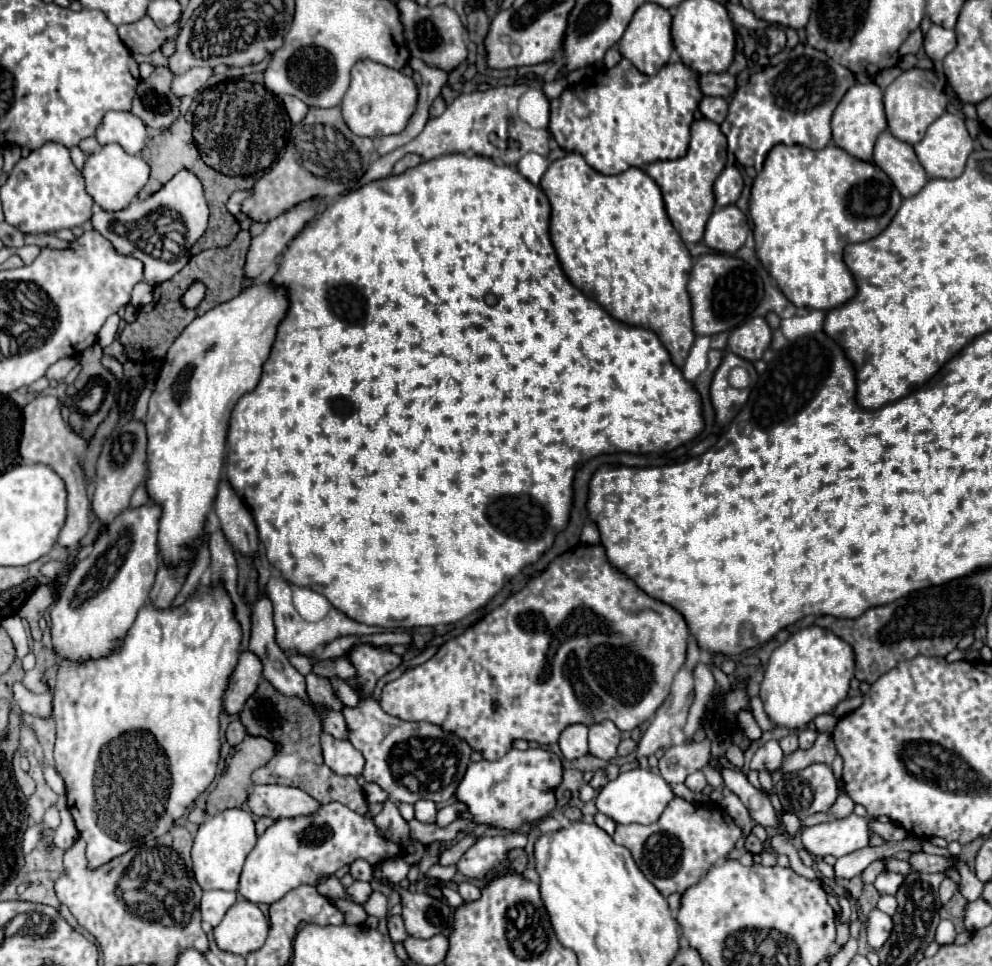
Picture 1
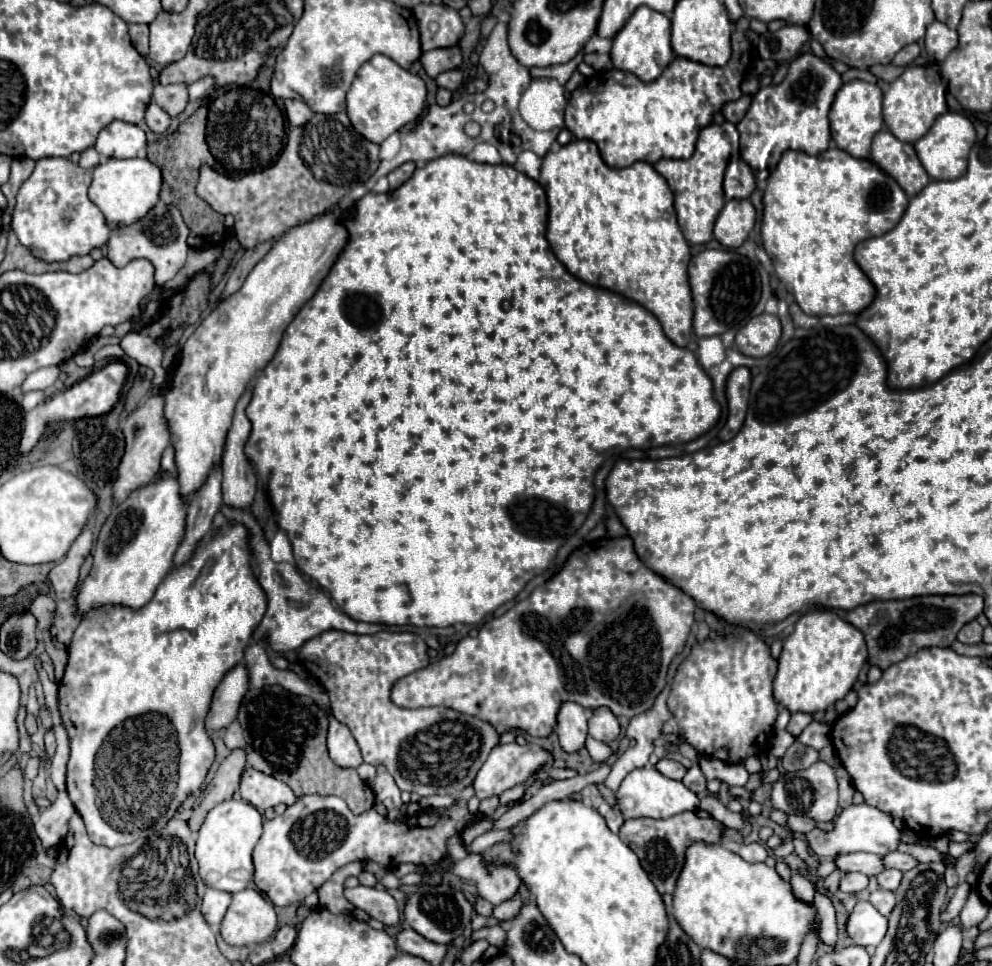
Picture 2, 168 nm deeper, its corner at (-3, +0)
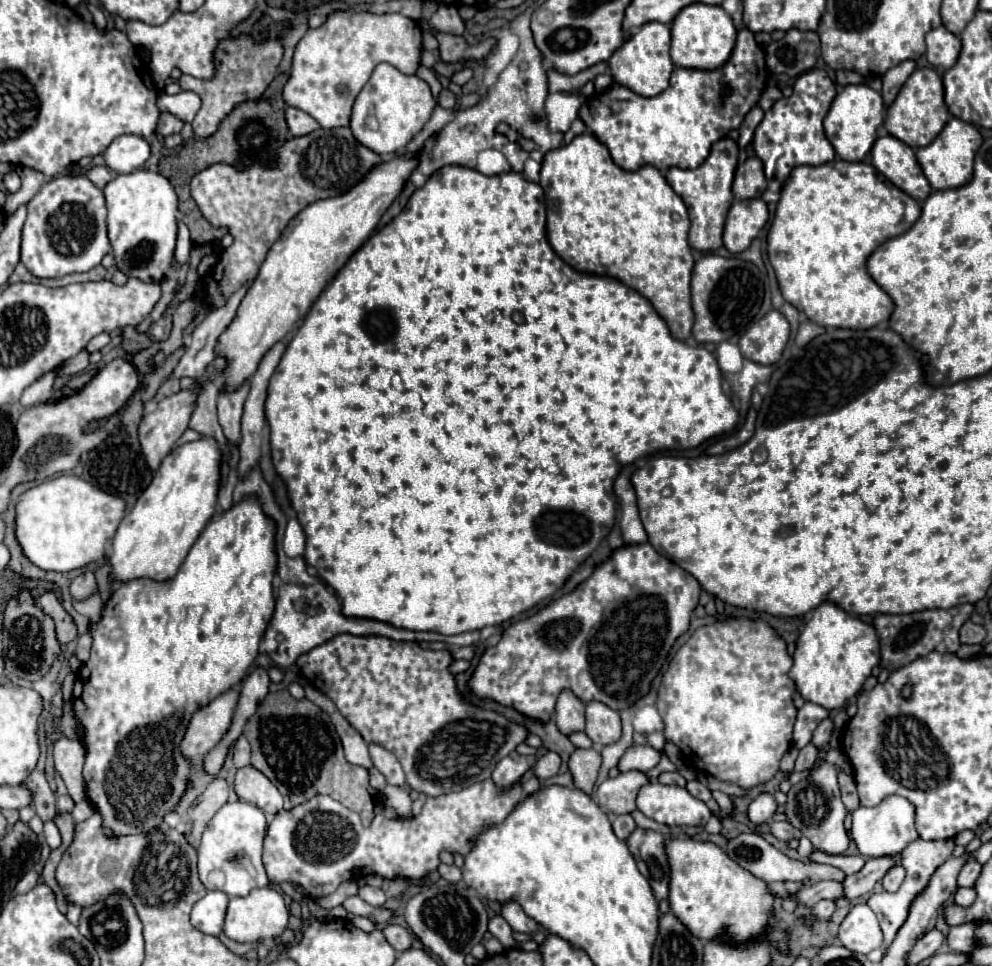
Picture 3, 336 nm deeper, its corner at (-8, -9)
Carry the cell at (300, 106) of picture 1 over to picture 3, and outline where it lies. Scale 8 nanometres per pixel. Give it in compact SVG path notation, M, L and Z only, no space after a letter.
M292 106L286 108L286 122L288 122L292 136L304 136L304 134L310 134L316 128L320 128L320 124L310 114L306 114L298 108L292 108Z

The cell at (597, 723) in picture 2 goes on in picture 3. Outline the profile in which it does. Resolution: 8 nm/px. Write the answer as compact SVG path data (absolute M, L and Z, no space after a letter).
M590 702L586 704L586 730L584 732L596 746L614 744L622 736L620 714L602 702Z

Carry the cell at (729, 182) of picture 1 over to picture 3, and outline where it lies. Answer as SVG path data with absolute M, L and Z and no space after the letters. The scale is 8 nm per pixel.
M748 158L742 166L738 166L734 174L732 194L736 200L754 200L760 198L766 190L766 178L762 172L762 162L758 158Z

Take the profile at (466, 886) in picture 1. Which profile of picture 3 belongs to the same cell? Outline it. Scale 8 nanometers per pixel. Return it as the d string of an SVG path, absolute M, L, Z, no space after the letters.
M494 916L490 922L488 922L488 930L492 932L492 936L496 936L502 946L508 950L508 948L514 948L516 942L512 940L512 928L508 926L508 922L502 918L502 916Z

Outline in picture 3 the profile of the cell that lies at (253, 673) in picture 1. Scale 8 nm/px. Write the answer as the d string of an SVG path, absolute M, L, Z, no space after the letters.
M228 690L192 716L180 744L180 750L186 758L208 754L210 750L214 750L214 746L218 746L226 730L230 730L230 722L238 706L238 694L238 690Z

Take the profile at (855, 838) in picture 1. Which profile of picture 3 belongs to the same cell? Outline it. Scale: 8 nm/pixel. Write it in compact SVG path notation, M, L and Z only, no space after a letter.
M888 796L874 808L858 808L852 812L850 838L856 842L858 852L866 858L900 854L910 842L918 838L918 832L914 828L914 806L902 796Z

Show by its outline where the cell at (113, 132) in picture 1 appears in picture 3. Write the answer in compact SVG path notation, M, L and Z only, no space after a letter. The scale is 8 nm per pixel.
M118 136L104 152L104 162L110 170L116 174L128 174L136 168L142 168L142 164L150 156L150 146L140 136Z

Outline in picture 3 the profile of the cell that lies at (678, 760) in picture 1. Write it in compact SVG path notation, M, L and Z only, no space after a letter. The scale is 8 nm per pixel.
M664 772L658 776L658 782L662 784L676 784L676 786L686 786L686 778L680 772Z

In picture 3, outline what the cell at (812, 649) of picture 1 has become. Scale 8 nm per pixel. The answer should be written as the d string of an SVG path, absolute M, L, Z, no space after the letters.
M822 602L806 622L792 658L794 666L790 678L794 680L798 694L806 702L818 702L818 706L826 706L826 710L836 710L862 690L864 680L878 664L878 636L870 624L846 614L832 602Z

